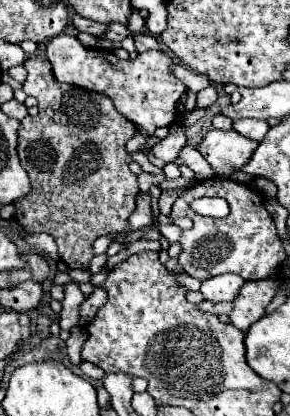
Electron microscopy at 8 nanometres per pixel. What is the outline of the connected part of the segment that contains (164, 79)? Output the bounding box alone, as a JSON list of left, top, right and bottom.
[47,33,187,150]

